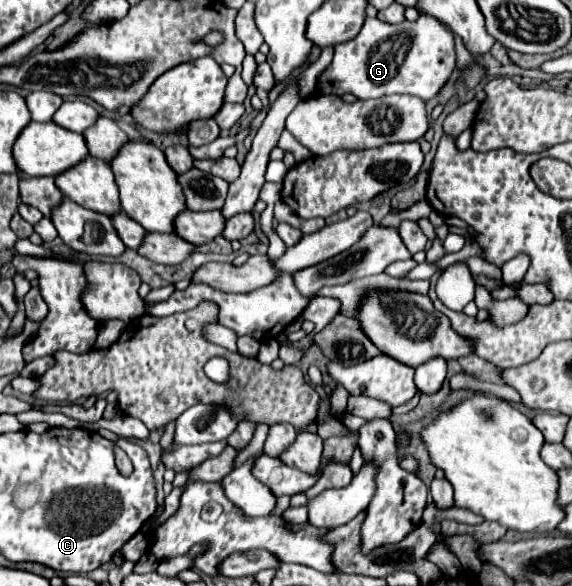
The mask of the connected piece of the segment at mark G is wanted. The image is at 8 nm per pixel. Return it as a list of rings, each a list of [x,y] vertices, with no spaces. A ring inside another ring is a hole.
[[[419,16],[415,22],[387,24],[377,18],[365,18],[361,32],[335,48],[331,66],[321,74],[317,90],[323,82],[331,82],[327,72],[333,72],[333,94],[353,94],[359,100],[381,98],[389,94],[411,94],[421,100],[435,98],[449,82],[455,70],[455,38],[435,18]]]

